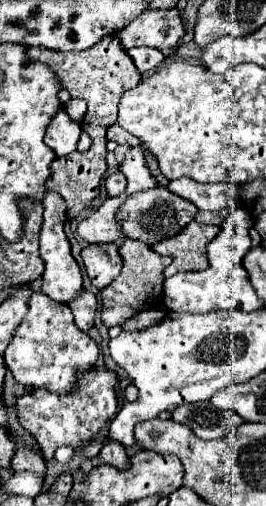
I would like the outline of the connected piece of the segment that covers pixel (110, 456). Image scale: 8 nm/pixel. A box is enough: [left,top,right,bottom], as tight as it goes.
[82,440,128,472]

